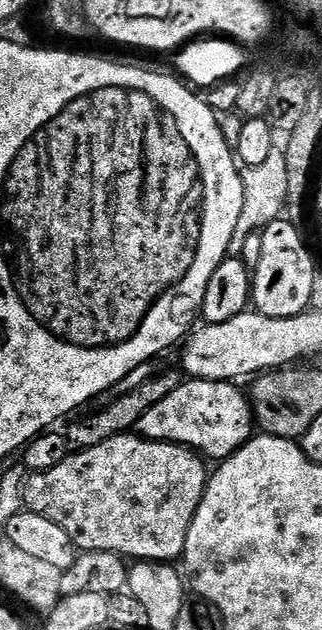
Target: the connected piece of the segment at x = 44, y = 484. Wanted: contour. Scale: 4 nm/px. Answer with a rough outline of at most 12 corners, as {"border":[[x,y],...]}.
{"border":[[140,434],[70,451],[28,511],[82,553],[185,555],[210,469]]}

